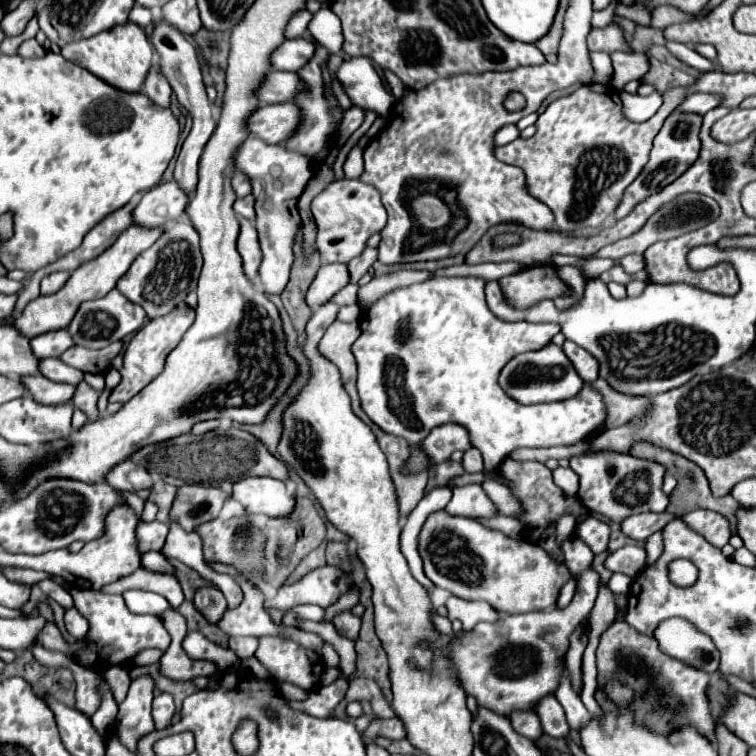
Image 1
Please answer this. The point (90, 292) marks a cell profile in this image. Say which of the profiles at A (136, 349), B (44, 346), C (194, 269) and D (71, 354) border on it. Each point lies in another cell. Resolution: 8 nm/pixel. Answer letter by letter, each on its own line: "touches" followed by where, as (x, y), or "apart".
A: apart
B: touches (48, 332)
C: touches (138, 255)
D: apart

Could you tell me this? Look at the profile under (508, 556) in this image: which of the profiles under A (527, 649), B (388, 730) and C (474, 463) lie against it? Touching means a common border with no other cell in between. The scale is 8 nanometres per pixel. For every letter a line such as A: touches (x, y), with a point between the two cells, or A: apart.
A: touches (528, 612)
B: apart
C: apart

